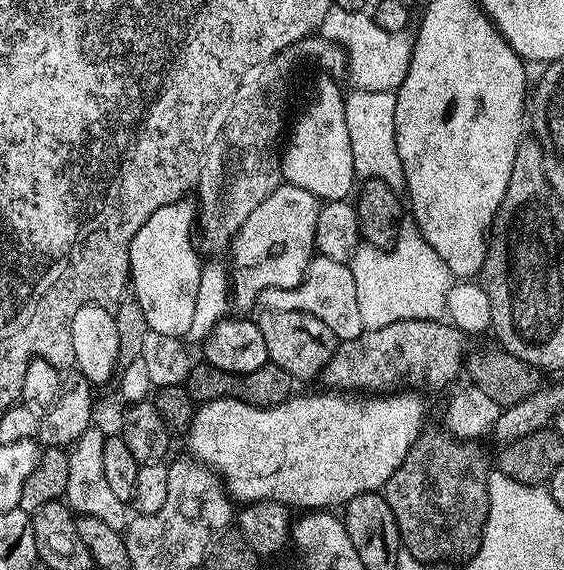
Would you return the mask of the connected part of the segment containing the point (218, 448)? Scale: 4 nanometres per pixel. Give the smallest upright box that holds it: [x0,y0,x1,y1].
[185,392,426,512]

